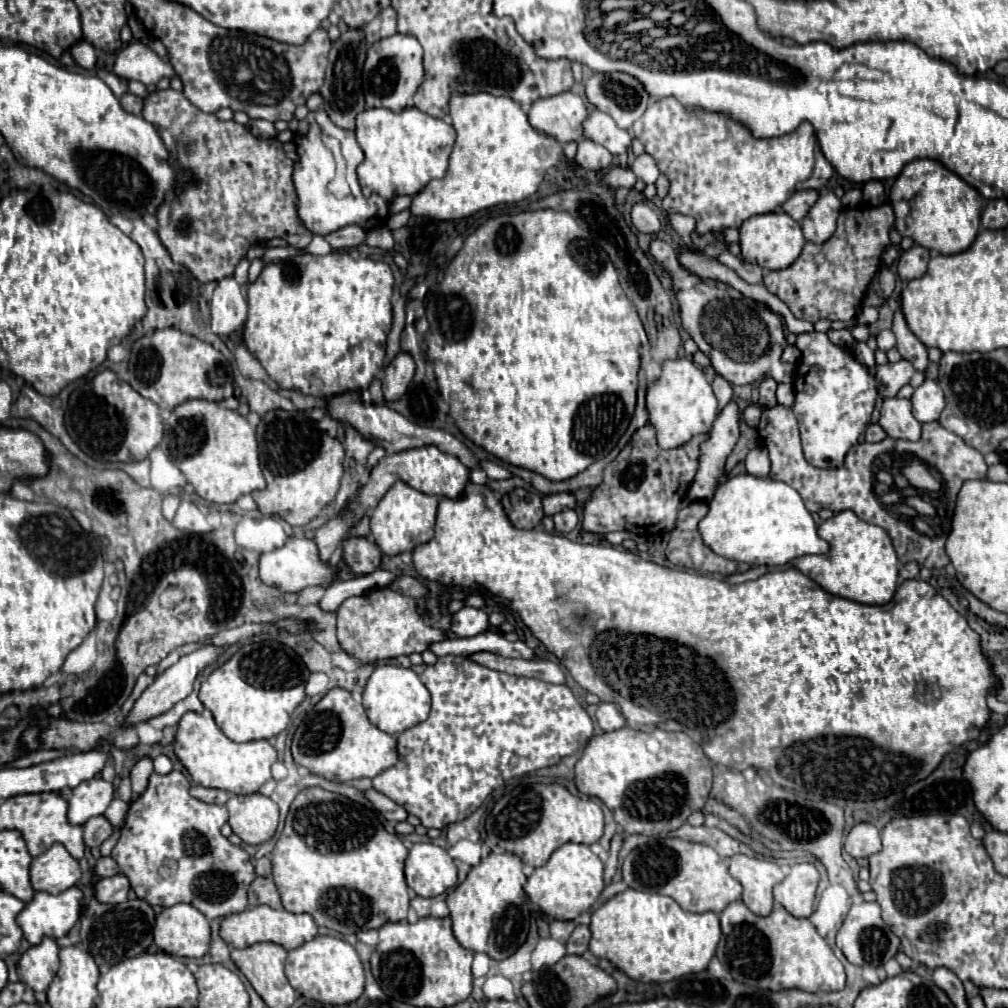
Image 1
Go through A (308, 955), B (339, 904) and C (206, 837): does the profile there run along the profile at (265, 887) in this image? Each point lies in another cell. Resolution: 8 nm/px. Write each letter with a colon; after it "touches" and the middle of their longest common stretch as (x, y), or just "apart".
A: apart
B: touches (277, 889)
C: touches (247, 892)

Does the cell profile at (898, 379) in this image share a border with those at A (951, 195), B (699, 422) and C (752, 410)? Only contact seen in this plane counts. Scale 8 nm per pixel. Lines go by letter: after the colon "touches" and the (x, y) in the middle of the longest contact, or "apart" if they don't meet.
A: apart
B: apart
C: apart

